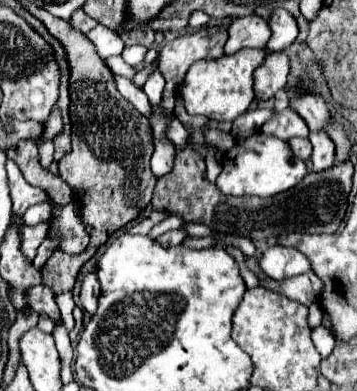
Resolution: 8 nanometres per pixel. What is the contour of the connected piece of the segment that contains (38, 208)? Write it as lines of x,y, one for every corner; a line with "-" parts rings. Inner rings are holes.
49,201
37,203
37,205
29,207
29,211
23,215
23,221
25,221
25,225
37,225
41,221
49,221
51,211
53,211
53,205

